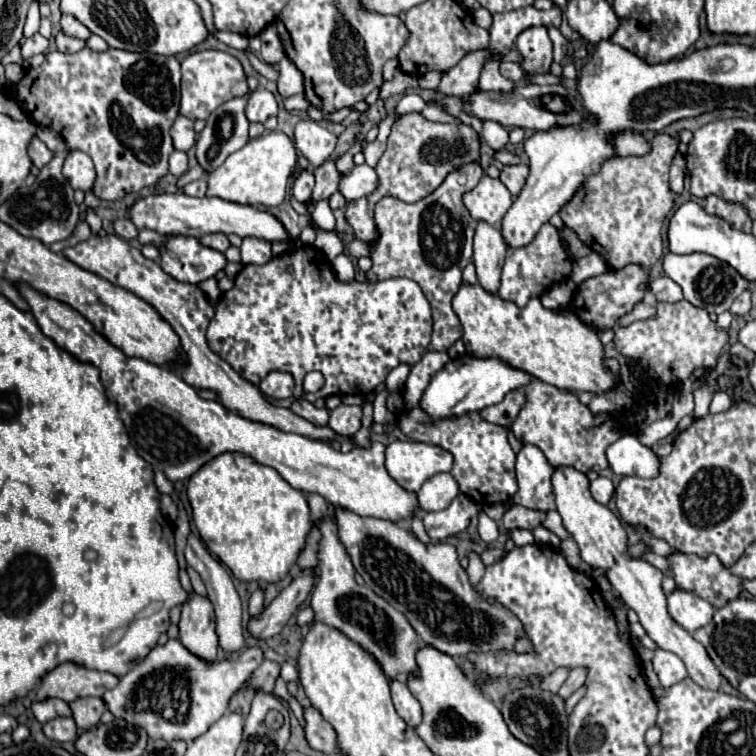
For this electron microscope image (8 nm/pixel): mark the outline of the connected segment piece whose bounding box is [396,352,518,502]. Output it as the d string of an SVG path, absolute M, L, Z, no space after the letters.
M426 352L422 356L422 360L410 368L408 380L402 388L404 406L410 406L410 408L406 410L406 414L400 412L396 416L398 428L410 440L436 444L454 456L454 468L450 474L458 482L458 488L462 494L470 496L476 502L510 502L514 492L518 490L518 484L516 484L516 472L514 472L516 454L508 444L506 428L498 426L498 424L488 424L484 418L480 418L478 412L470 412L470 414L464 414L458 418L434 420L420 406L420 398L422 398L426 386L430 384L432 376L448 360L450 360L450 356L446 352Z

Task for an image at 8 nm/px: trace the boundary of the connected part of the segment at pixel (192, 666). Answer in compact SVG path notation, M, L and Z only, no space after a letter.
M168 640L166 646L154 648L154 652L150 652L144 662L140 662L134 670L130 670L126 676L122 676L120 682L116 684L116 688L106 690L102 700L106 702L106 706L110 706L110 712L116 718L122 718L130 724L142 726L152 740L184 740L184 742L188 742L188 740L194 740L196 736L204 734L220 716L226 714L232 694L262 664L262 660L264 660L262 648L248 646L240 654L240 658L234 662L224 660L224 662L208 664L204 660L194 660L194 656L178 640Z

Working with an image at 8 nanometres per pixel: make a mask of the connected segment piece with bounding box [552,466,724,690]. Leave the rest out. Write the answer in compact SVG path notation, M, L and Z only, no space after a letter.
M572 466L554 468L552 490L556 496L556 506L564 520L566 530L574 536L576 544L580 546L580 558L588 562L592 568L608 570L608 580L614 586L614 592L624 600L628 608L632 608L638 614L640 624L644 626L646 634L656 642L658 648L678 654L686 664L688 676L698 686L708 688L708 690L720 690L724 676L720 674L716 664L712 664L712 658L708 656L706 648L700 642L696 642L690 632L678 626L666 610L666 596L662 592L662 572L654 568L652 564L642 562L640 558L628 556L626 552L628 542L626 542L626 532L624 532L622 522L616 518L616 514L608 506L598 504L592 498L588 486L590 486L588 476L584 472L578 472Z

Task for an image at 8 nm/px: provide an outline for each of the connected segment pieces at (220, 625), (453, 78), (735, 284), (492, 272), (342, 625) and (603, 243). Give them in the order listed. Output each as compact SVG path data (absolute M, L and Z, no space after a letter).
M188 536L188 544L184 548L184 556L186 556L186 562L200 574L200 578L204 580L204 584L208 588L208 598L210 598L210 602L214 606L214 612L216 612L218 646L226 654L242 650L246 646L244 634L242 634L242 606L240 606L238 592L236 592L236 588L232 584L232 578L228 576L228 572L224 570L224 566L216 558L212 558L212 554L204 548L204 544L196 536Z
M470 52L454 68L444 72L436 92L440 96L458 96L458 98L474 92L478 88L478 76L486 58L488 58L486 52Z
M672 252L666 254L664 256L664 272L676 284L680 284L680 288L684 290L684 298L690 304L700 306L710 314L722 314L724 310L730 310L736 296L740 296L750 286L750 282L744 280L744 276L740 276L730 264L724 264L722 260L716 260L714 256L708 256L702 252L684 254L684 256L672 254Z
M480 220L474 234L474 264L478 272L478 282L486 292L496 292L500 288L500 272L506 256L506 244L500 228L490 226Z
M328 516L320 524L322 542L320 542L320 564L318 564L318 584L312 594L312 608L316 612L316 622L324 622L342 630L350 640L360 644L368 654L376 658L382 666L384 676L388 680L406 682L408 676L416 674L416 652L422 648L420 638L416 636L414 628L400 614L392 608L384 598L376 596L368 586L358 586L354 580L354 566L336 536L336 524L332 516Z
M652 134L652 152L648 152L648 156L608 160L600 174L592 176L558 212L564 224L572 228L586 246L598 252L610 268L618 270L626 264L650 268L662 258L662 224L678 198L668 184L668 170L676 150L678 138Z

